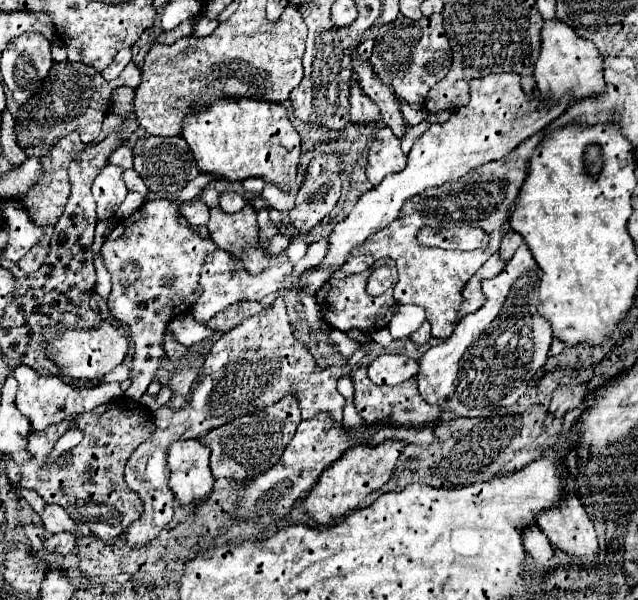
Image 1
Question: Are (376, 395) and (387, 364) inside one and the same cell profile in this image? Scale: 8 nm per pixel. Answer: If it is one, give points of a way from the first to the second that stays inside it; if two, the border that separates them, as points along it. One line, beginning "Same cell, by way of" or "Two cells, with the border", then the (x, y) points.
Two cells, with the border (368, 366), (369, 378), (378, 385), (396, 386), (405, 382), (405, 380), (416, 377)

